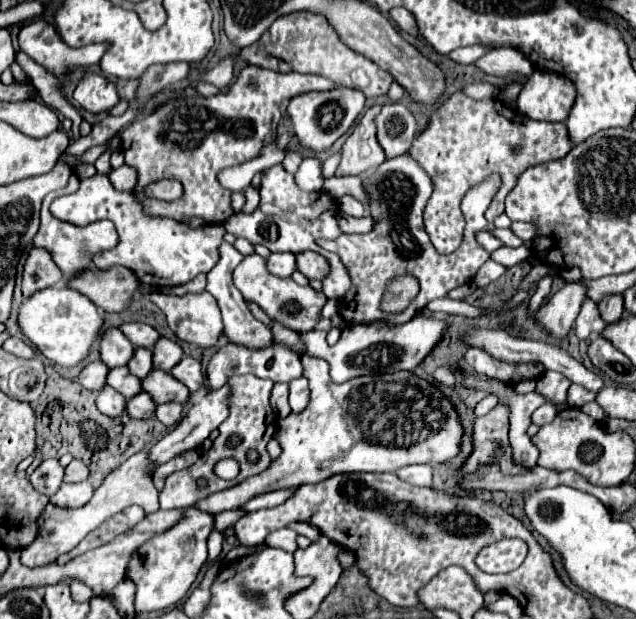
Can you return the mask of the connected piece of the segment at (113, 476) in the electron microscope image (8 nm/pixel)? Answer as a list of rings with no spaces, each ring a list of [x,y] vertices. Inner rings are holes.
[[[138,452],[138,454],[130,456],[120,468],[110,472],[110,476],[106,476],[102,486],[96,488],[96,494],[92,496],[92,500],[88,504],[84,504],[80,508],[60,508],[54,504],[46,504],[46,508],[42,510],[42,516],[38,518],[40,530],[38,530],[36,540],[28,548],[22,550],[22,564],[36,568],[36,566],[46,566],[46,564],[56,562],[58,556],[76,548],[78,542],[86,536],[86,532],[92,532],[104,520],[122,512],[124,508],[128,508],[132,504],[141,506],[146,514],[155,512],[160,507],[159,491],[152,484],[148,452]]]

